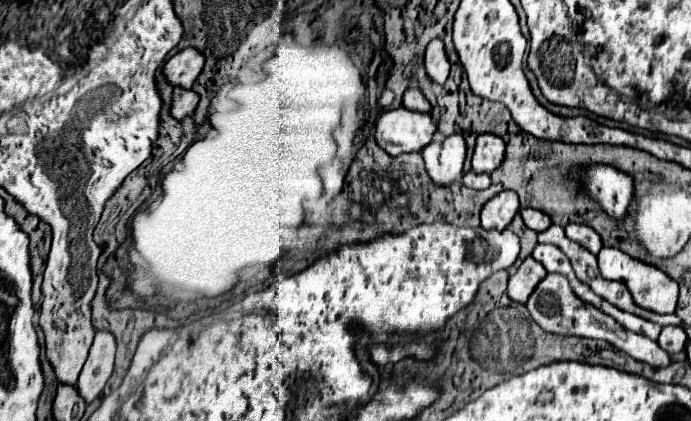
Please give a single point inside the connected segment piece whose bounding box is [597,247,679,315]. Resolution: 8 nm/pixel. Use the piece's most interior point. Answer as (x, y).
(651, 289)

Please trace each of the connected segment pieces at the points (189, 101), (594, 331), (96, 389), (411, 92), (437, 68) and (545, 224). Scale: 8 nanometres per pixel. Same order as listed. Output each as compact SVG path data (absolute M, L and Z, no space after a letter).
M175 87L175 89L173 89L173 101L171 101L171 111L169 111L169 113L171 113L173 119L181 121L183 117L193 115L197 103L199 103L197 93L193 93L191 89L185 91L185 89L181 89L181 87Z
M549 273L539 285L537 289L531 293L529 301L527 301L527 309L531 313L531 317L535 319L535 323L543 329L543 331L549 331L549 333L557 333L557 335L575 335L575 337L587 337L587 339L601 339L601 341L607 341L611 343L615 349L621 349L623 353L631 355L633 359L637 361L643 361L651 367L665 367L671 363L669 355L651 339L643 337L643 335L637 335L633 331L627 331L623 329L613 317L607 317L601 309L581 301L569 281L565 279L565 275L559 275L559 273Z
M107 331L97 333L77 381L77 391L87 405L101 395L107 379L113 373L113 359L115 359L115 337Z
M407 89L403 95L403 107L409 111L421 111L421 113L429 113L431 105L429 101L423 97L423 93L419 89Z
M433 39L429 45L427 45L427 51L425 51L425 69L427 69L427 75L443 85L449 77L449 61L447 61L447 55L445 55L445 49L443 49L443 41L441 39Z
M521 209L521 217L523 217L525 225L537 233L549 229L549 225L551 225L551 217L537 209Z

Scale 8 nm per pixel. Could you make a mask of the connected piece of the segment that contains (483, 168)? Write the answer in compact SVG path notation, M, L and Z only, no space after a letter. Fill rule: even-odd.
M479 135L477 147L473 153L473 171L475 173L493 173L505 157L505 143L495 135Z

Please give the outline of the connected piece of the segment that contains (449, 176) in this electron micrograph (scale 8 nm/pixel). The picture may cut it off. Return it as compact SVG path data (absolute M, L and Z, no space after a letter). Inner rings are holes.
M451 135L441 145L429 143L421 153L425 159L427 173L439 185L449 185L463 175L467 145L461 135Z

